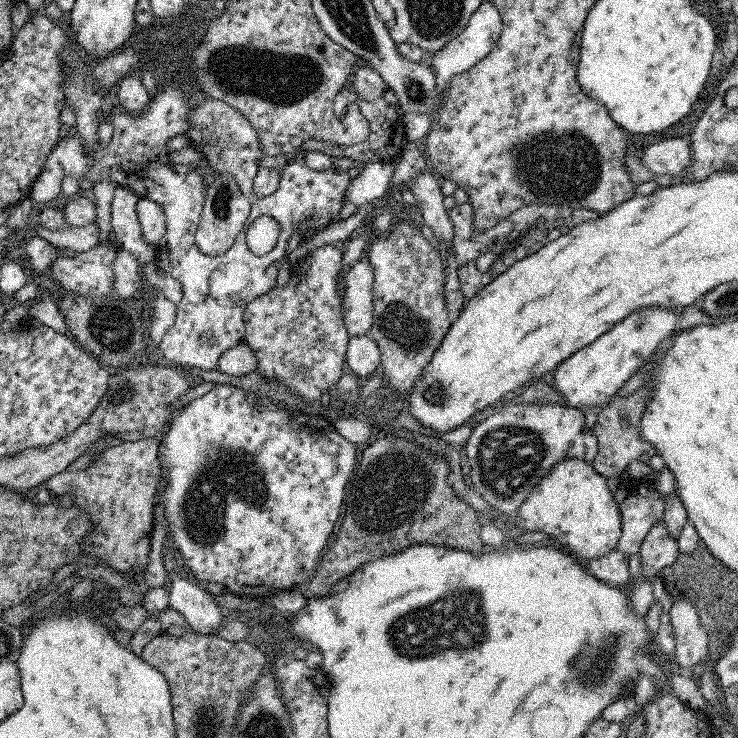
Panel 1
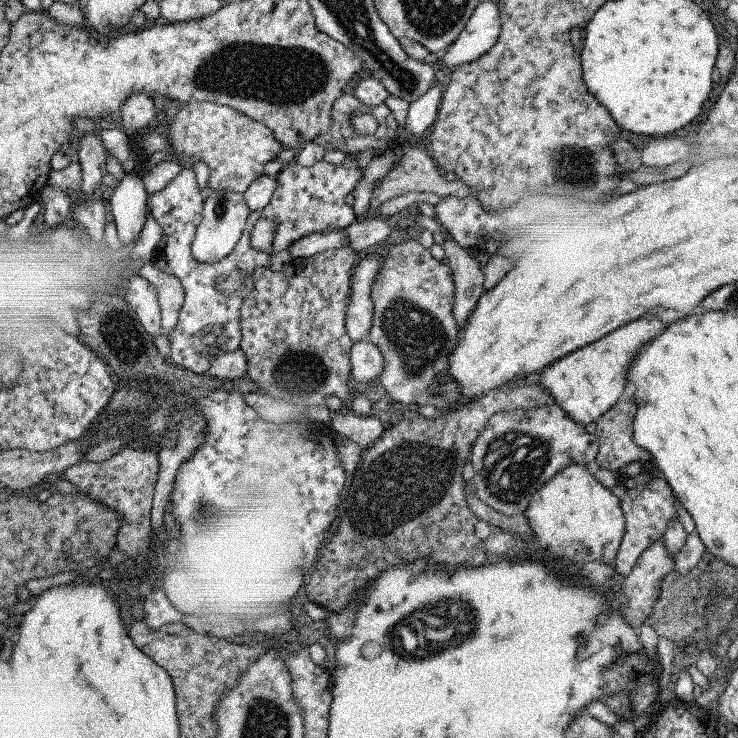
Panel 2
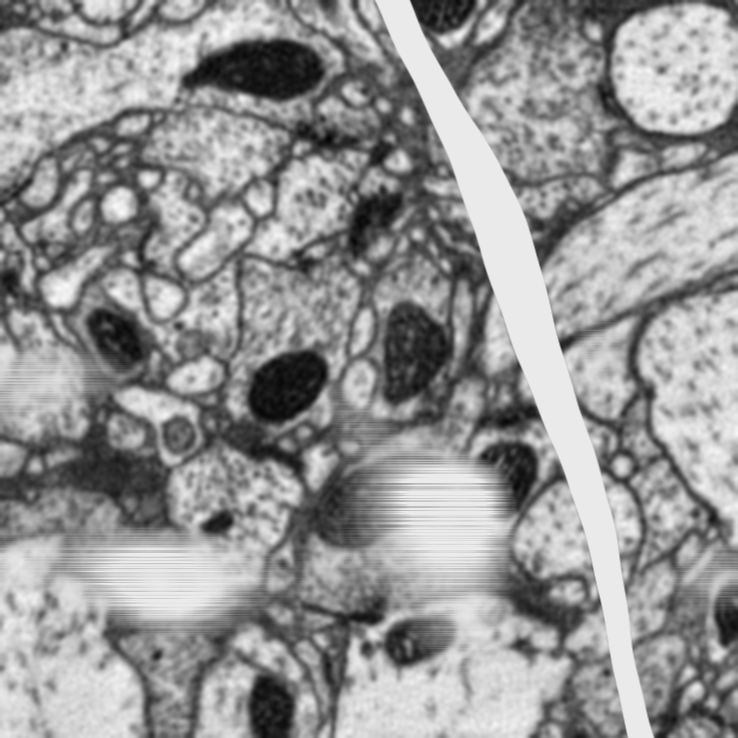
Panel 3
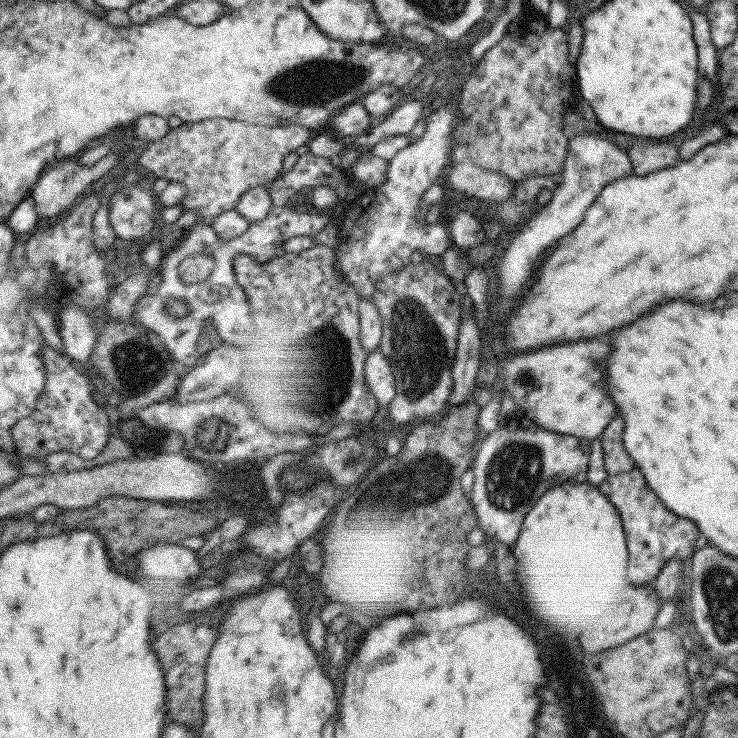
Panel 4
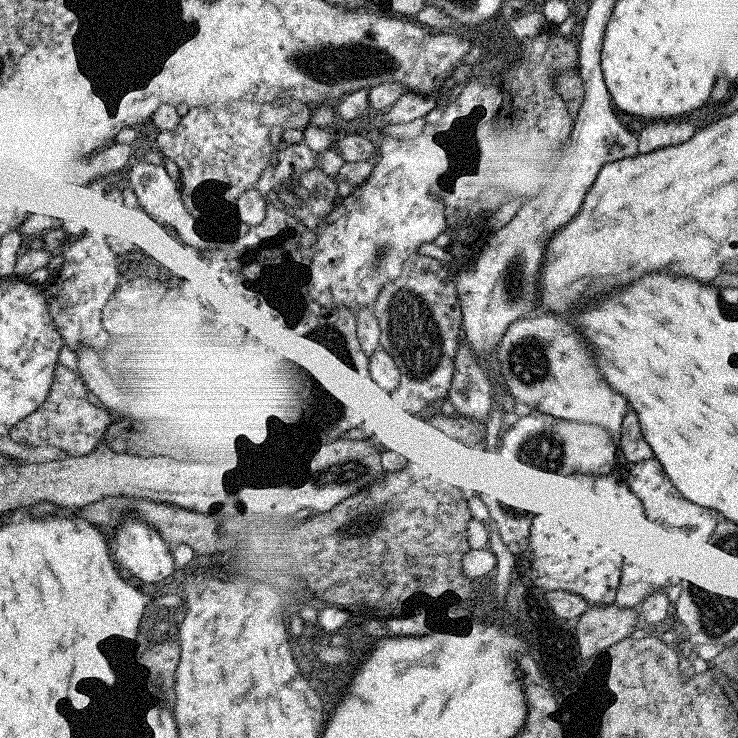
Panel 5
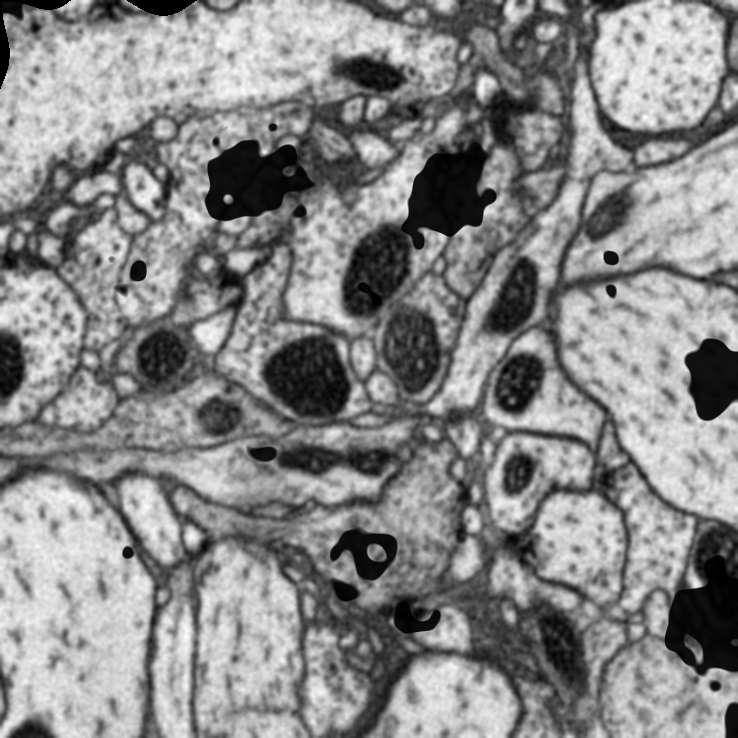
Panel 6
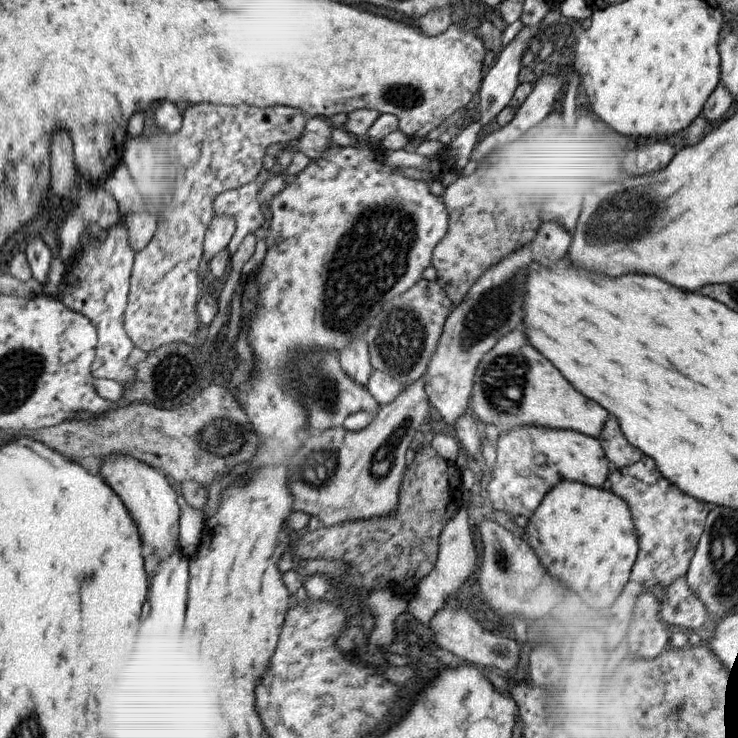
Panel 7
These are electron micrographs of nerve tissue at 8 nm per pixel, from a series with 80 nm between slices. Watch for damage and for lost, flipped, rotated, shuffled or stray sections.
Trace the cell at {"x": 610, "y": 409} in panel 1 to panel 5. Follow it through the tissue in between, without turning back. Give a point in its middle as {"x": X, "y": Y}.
{"x": 636, "y": 449}

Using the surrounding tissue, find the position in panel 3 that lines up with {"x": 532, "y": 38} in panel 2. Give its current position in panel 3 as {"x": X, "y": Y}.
{"x": 547, "y": 42}

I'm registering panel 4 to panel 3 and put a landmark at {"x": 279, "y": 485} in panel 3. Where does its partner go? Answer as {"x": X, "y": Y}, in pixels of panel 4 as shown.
{"x": 324, "y": 474}

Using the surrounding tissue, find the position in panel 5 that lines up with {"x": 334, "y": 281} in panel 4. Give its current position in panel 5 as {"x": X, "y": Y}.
{"x": 330, "y": 283}

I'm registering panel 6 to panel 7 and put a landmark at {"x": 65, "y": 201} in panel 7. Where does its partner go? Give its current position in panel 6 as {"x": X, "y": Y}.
{"x": 58, "y": 189}

